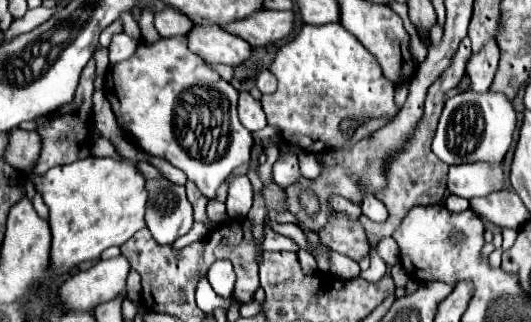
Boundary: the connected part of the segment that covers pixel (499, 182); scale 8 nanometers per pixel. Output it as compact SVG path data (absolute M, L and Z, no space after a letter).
M472 162L450 166L448 190L462 198L482 198L492 192L504 190L504 162Z

